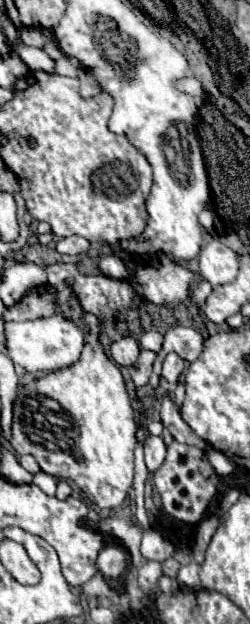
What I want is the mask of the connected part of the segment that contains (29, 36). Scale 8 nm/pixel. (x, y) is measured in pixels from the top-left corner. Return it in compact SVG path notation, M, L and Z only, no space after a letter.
M22 28L20 30L20 36L22 36L22 42L28 44L28 46L36 46L36 48L42 48L50 36L42 30L36 30L36 28Z

